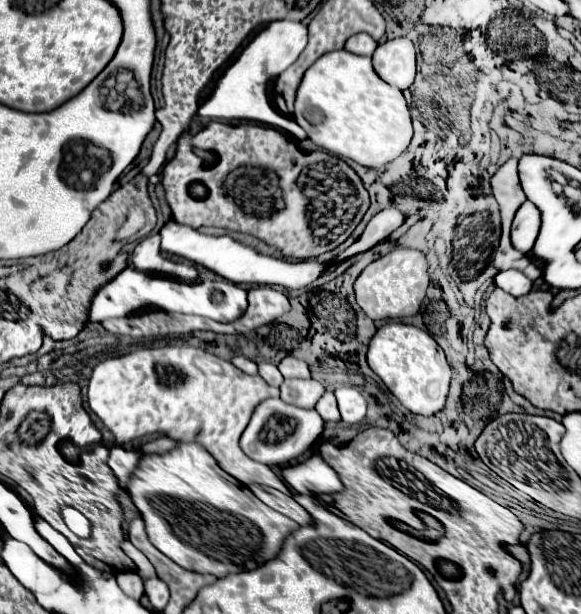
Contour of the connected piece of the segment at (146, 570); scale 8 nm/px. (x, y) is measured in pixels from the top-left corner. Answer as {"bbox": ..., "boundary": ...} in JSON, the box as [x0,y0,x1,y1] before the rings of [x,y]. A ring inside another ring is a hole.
{"bbox":[120,539,156,579],"boundary":[[[124,539],[120,547],[122,547],[122,551],[134,561],[136,573],[138,573],[142,579],[152,579],[152,577],[156,577],[156,571],[154,571],[154,567],[152,567],[152,563],[148,561],[148,557],[146,557],[142,551],[138,551],[128,539]]]}

